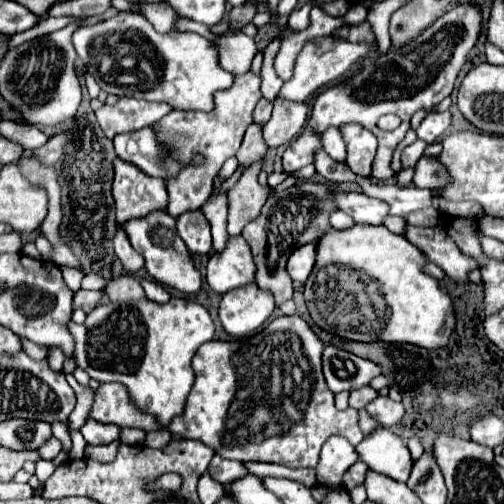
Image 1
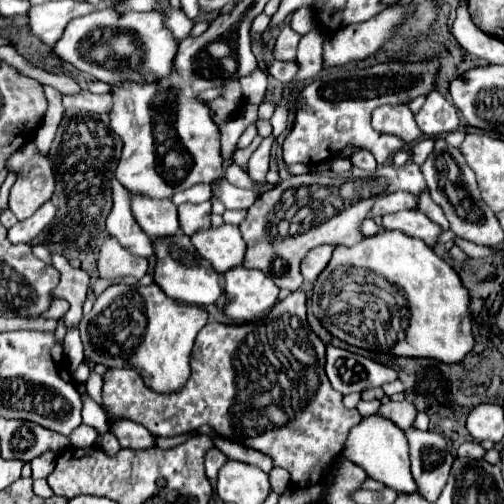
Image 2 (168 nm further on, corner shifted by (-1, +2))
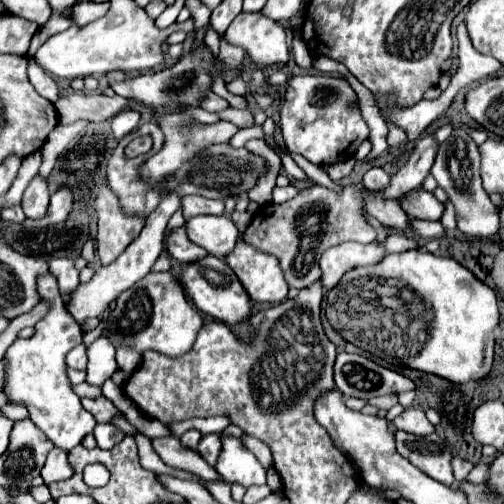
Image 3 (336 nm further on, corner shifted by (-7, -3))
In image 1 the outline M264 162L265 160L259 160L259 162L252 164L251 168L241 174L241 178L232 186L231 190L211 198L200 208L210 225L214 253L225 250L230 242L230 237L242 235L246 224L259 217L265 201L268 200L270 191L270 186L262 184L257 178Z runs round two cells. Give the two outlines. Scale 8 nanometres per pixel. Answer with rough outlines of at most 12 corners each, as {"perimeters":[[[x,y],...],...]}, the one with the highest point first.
{"perimeters":[[[264,162],[252,164],[226,193],[227,232],[242,235],[259,217],[270,186],[257,178]],[[221,193],[200,208],[210,225],[214,253],[230,242],[228,195]]]}

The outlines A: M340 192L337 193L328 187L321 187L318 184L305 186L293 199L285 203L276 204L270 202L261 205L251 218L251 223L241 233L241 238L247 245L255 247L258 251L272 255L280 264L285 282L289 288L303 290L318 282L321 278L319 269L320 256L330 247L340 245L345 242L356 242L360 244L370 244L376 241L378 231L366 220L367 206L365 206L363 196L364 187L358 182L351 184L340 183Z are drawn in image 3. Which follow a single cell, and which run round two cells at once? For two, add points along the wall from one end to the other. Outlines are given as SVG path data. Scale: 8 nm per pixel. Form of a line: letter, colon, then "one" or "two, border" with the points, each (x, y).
A: one

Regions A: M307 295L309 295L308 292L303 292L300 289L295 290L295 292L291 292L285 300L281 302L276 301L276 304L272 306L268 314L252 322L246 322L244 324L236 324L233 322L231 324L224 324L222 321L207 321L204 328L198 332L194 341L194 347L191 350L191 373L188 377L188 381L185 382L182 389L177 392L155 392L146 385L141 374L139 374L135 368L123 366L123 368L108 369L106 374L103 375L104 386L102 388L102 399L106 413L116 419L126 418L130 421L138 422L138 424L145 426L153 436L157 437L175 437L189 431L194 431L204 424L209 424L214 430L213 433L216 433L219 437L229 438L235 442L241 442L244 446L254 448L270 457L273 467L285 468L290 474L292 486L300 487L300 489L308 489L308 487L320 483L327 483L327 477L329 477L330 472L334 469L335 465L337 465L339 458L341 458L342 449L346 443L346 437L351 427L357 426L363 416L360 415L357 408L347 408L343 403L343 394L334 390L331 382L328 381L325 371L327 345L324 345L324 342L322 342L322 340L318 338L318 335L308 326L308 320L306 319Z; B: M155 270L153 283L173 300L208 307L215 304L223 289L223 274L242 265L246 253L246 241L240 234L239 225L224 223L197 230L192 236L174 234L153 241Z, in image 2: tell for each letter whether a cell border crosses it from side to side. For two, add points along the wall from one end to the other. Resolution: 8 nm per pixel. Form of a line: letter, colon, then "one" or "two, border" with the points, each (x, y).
A: one
B: two, border (190, 237), (189, 240), (194, 248), (222, 275)

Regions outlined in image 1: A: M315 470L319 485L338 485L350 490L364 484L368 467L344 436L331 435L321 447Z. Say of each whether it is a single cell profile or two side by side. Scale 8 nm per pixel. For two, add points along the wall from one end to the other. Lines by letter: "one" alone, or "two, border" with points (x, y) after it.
A: two, border (357, 458), (343, 473), (341, 485)

